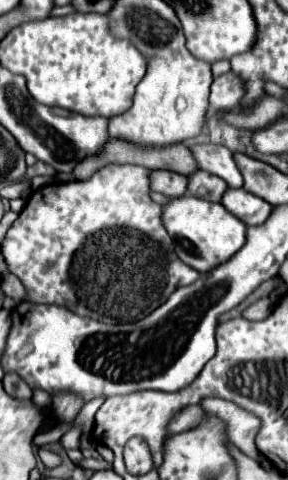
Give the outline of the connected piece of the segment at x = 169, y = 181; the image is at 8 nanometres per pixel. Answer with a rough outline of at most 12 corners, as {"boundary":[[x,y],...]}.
{"boundary":[[169,170],[149,174],[151,190],[169,198],[187,194],[187,178]]}

